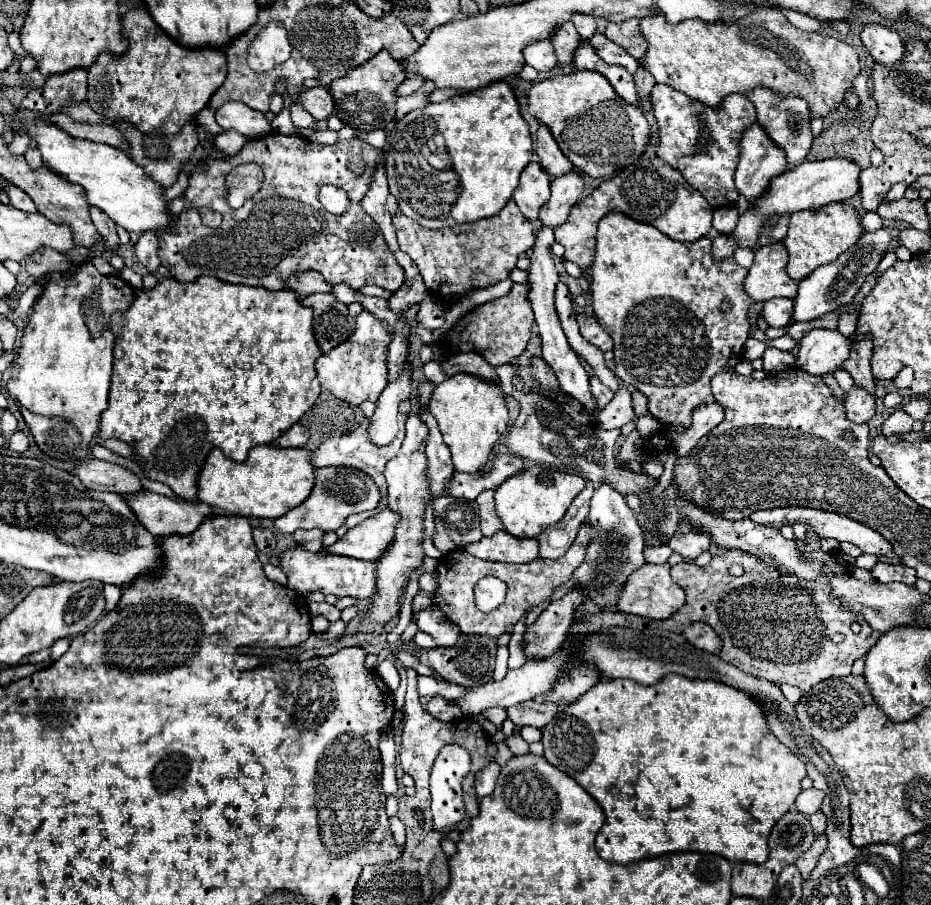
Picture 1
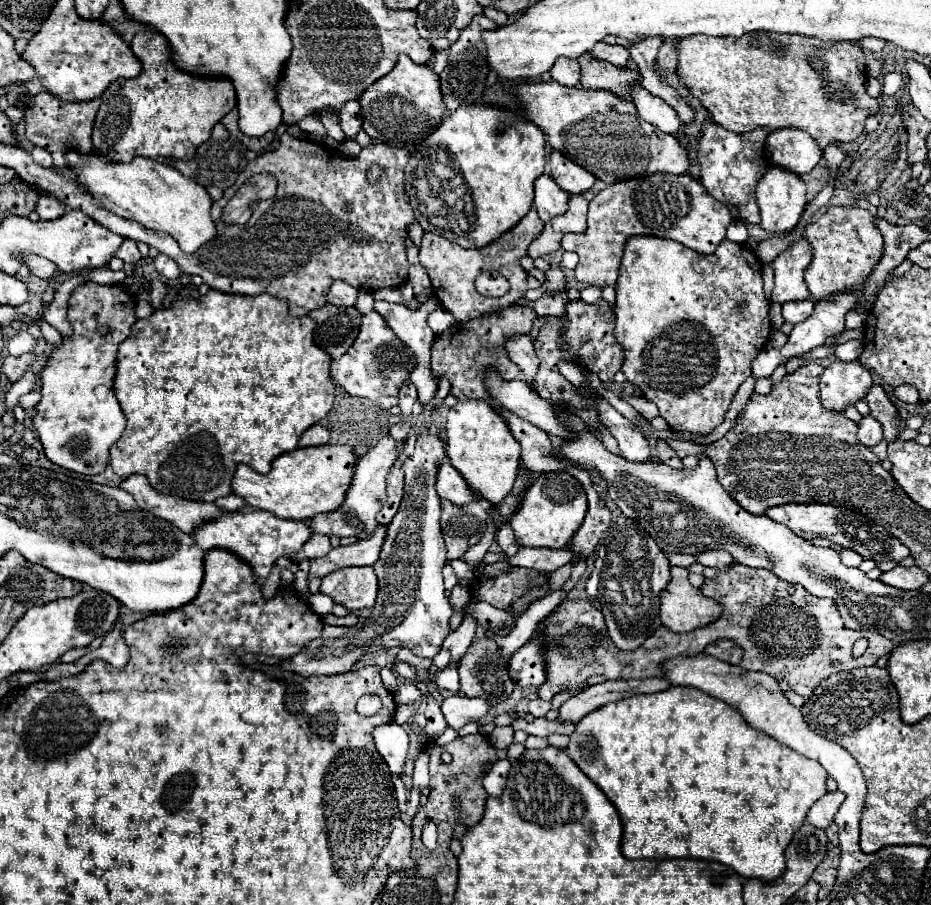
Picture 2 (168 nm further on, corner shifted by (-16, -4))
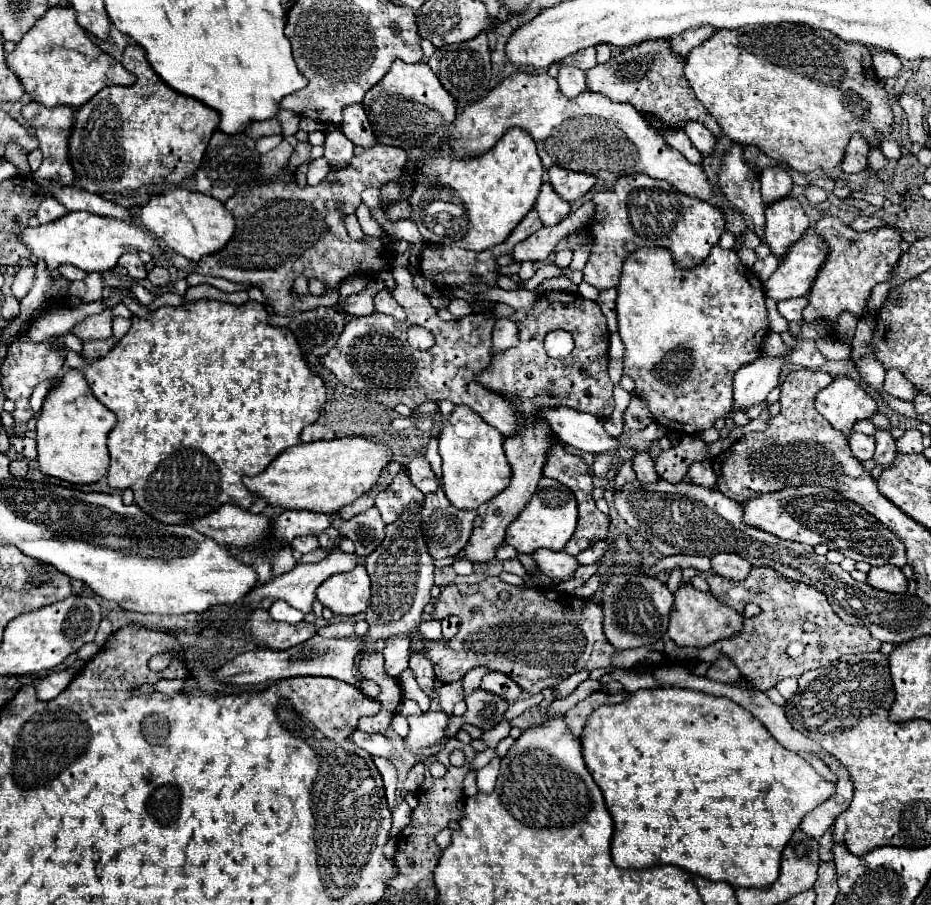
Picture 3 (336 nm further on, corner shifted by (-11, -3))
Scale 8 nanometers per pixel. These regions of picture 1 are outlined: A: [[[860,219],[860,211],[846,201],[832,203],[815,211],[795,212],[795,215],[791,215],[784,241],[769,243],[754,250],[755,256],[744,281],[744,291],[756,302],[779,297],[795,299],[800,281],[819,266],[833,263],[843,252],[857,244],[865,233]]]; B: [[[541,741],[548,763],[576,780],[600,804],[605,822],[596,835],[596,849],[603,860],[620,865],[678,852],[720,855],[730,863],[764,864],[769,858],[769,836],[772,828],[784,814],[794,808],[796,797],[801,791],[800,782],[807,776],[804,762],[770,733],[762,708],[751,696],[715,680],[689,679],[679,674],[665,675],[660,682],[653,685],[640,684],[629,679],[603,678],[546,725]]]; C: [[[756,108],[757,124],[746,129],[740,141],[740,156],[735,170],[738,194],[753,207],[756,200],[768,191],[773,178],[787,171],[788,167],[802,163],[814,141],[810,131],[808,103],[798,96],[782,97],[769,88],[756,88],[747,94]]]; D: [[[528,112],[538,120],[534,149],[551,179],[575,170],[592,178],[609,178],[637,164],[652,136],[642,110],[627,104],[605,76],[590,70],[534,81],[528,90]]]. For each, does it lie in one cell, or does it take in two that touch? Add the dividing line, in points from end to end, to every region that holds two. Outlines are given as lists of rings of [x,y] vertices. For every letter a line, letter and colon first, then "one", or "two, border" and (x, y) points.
A: two, border (783, 241), (782, 243), (788, 254), (785, 271), (797, 283)
B: one
C: two, border (757, 124), (762, 128), (767, 137), (784, 153), (786, 163), (789, 166)
D: two, border (539, 124), (542, 123), (547, 128), (563, 155), (576, 169)

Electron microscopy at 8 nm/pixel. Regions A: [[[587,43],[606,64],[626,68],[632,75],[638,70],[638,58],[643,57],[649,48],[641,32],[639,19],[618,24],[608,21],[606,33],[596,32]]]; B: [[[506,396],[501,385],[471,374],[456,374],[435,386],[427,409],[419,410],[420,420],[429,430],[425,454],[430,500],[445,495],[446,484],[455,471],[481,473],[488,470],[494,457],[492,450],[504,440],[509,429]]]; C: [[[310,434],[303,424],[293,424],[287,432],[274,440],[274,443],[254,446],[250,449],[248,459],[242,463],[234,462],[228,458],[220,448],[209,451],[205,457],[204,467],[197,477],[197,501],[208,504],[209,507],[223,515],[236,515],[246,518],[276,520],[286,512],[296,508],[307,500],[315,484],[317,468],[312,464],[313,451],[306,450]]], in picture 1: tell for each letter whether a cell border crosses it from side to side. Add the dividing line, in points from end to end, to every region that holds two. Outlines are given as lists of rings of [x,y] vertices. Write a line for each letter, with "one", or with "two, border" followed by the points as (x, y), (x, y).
A: two, border (604, 34), (627, 53), (637, 58)
B: two, border (426, 409), (436, 420), (443, 443), (448, 449), (452, 467), (455, 470)
C: two, border (272, 444), (280, 447), (304, 447)

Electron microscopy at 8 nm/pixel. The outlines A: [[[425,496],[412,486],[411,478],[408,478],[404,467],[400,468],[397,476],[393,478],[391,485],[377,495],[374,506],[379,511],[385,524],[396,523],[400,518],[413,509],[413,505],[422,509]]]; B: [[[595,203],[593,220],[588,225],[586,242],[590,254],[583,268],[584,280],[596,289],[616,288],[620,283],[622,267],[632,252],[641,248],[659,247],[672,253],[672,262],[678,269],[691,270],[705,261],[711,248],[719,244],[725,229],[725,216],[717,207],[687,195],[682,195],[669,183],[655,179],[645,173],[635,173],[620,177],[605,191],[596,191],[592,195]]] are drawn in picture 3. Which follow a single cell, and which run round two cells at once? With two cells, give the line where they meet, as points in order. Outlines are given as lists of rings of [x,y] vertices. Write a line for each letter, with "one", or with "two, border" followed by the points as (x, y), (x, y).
A: one
B: one

